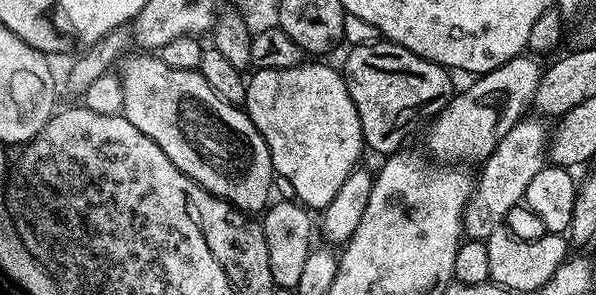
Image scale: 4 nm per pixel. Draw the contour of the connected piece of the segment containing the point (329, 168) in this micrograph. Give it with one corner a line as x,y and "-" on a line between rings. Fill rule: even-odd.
301,63
289,69
256,69
253,77
247,78
243,108
270,151
275,176
288,180
299,204
312,211
323,211
330,199
338,195
338,187
346,183
346,175
361,164
360,152
365,152
366,146
358,111
354,99
350,99
343,72
328,65
308,64

